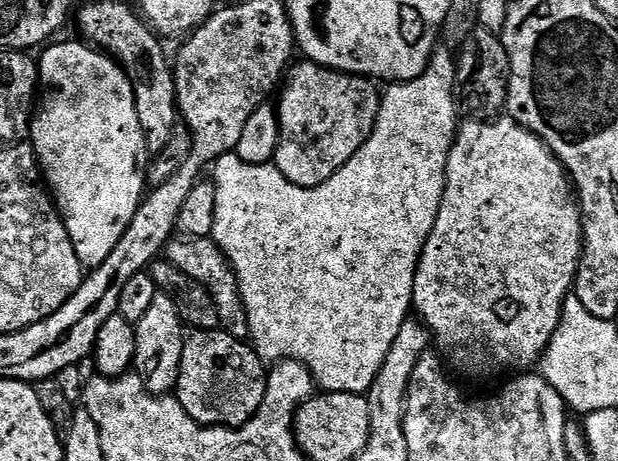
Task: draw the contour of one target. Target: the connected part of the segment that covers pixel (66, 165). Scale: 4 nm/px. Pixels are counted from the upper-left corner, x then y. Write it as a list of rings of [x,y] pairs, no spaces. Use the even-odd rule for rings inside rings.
[[[54,42],[40,52],[39,98],[31,116],[29,137],[38,168],[55,200],[61,220],[65,222],[69,240],[81,266],[92,269],[103,265],[103,261],[111,257],[111,249],[119,245],[119,237],[123,237],[127,225],[131,225],[146,194],[147,144],[143,125],[139,125],[139,115],[133,104],[132,94],[125,92],[124,95],[101,80],[122,78],[120,66],[108,54],[84,42],[76,42]]]

